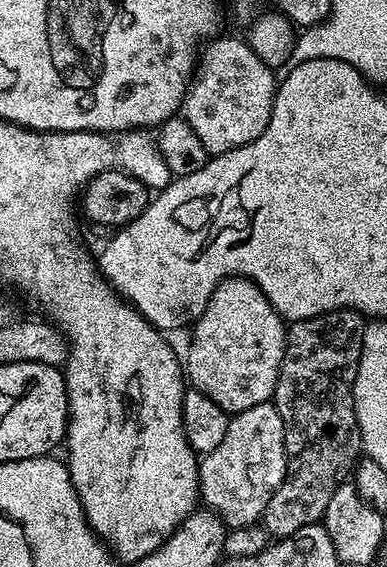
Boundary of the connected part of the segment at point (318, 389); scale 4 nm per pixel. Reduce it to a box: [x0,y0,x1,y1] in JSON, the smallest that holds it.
[263,309,366,538]

